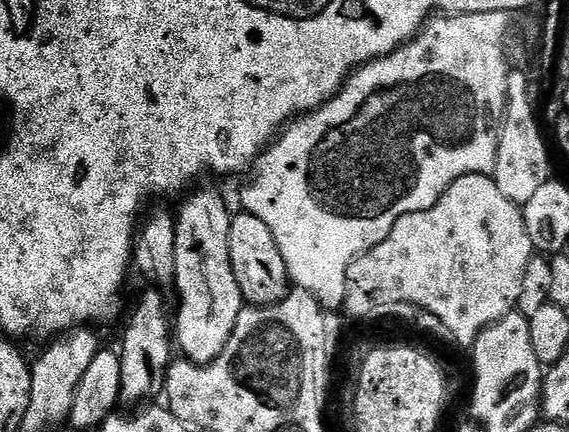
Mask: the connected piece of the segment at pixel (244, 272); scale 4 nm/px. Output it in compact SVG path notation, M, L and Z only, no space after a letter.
M238 213L230 221L230 252L232 269L240 285L243 300L251 307L271 307L289 295L292 290L290 274L280 257L280 245L260 217Z

